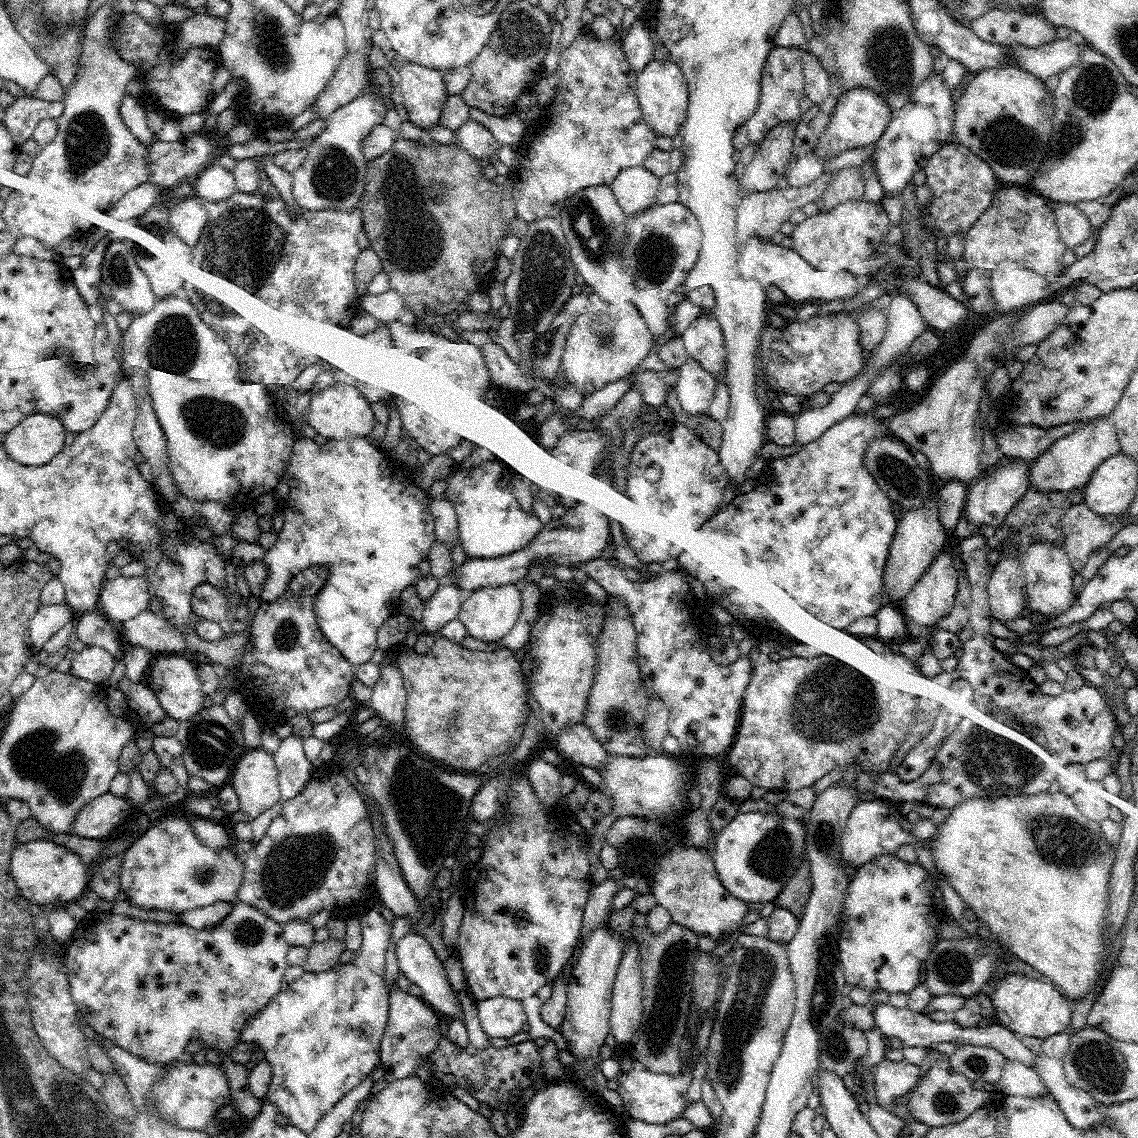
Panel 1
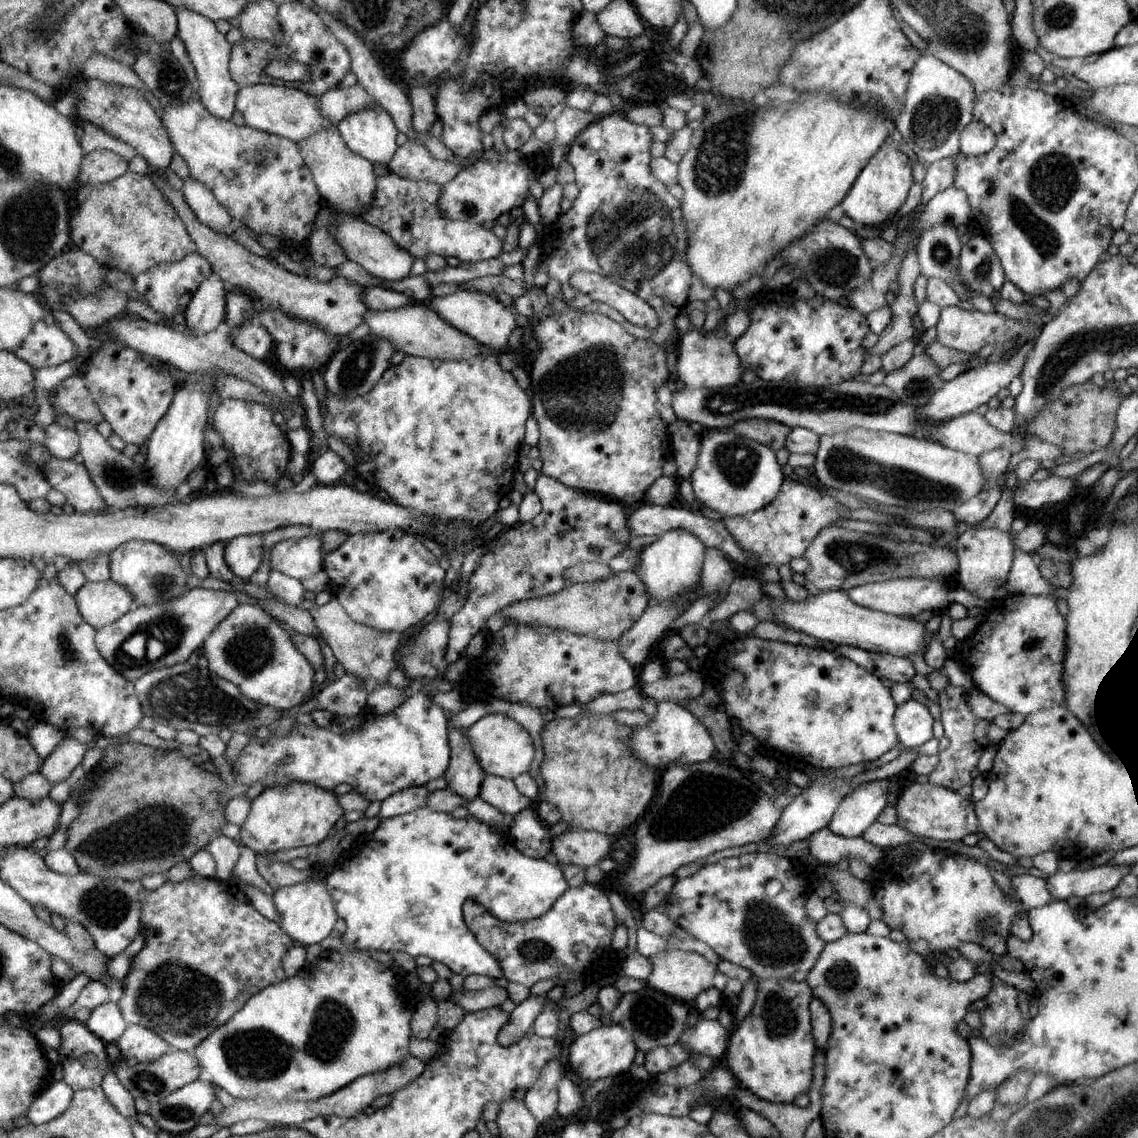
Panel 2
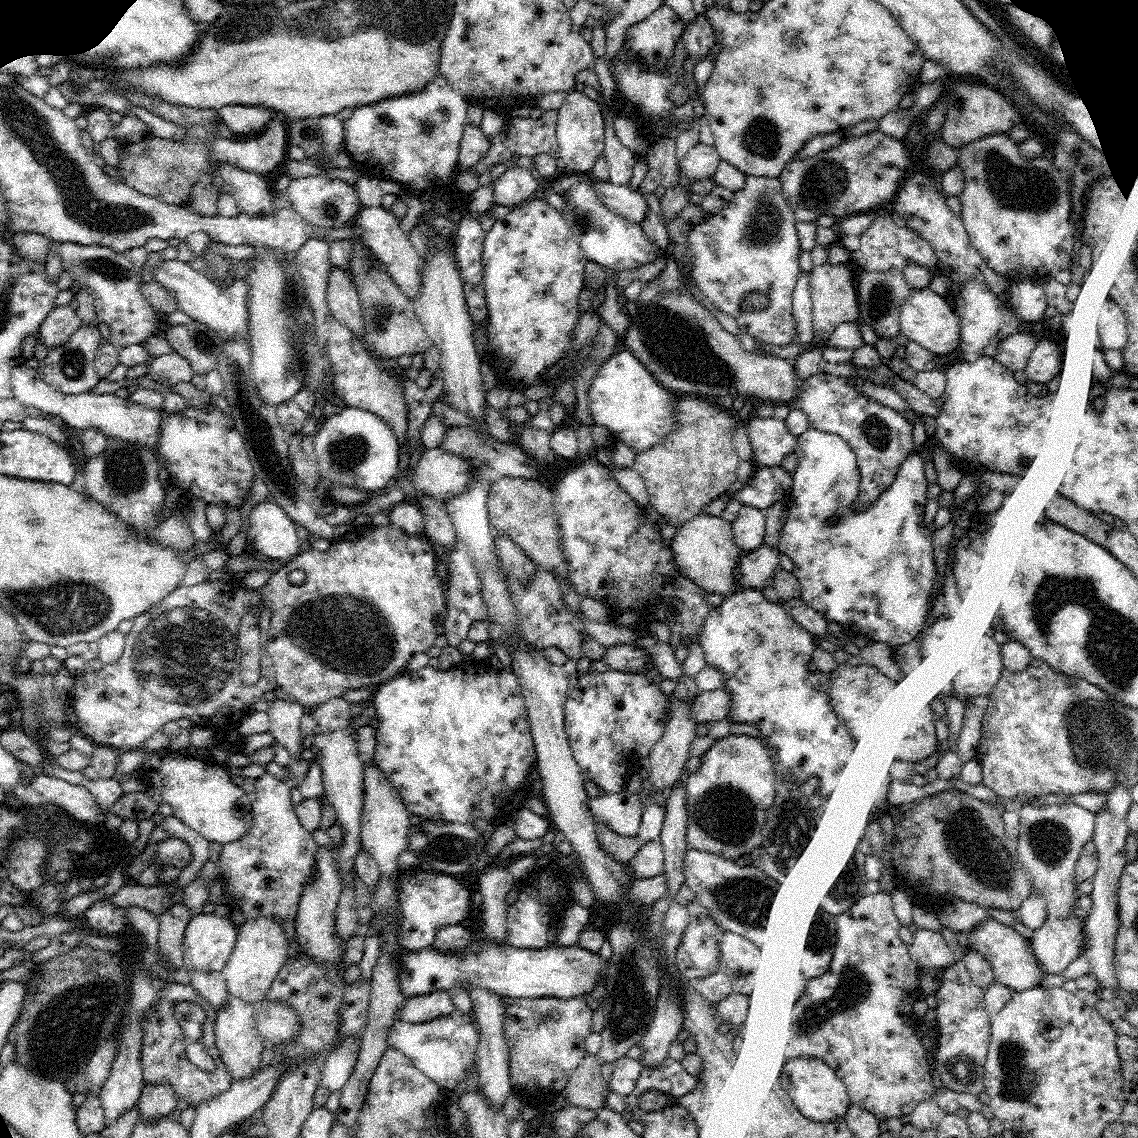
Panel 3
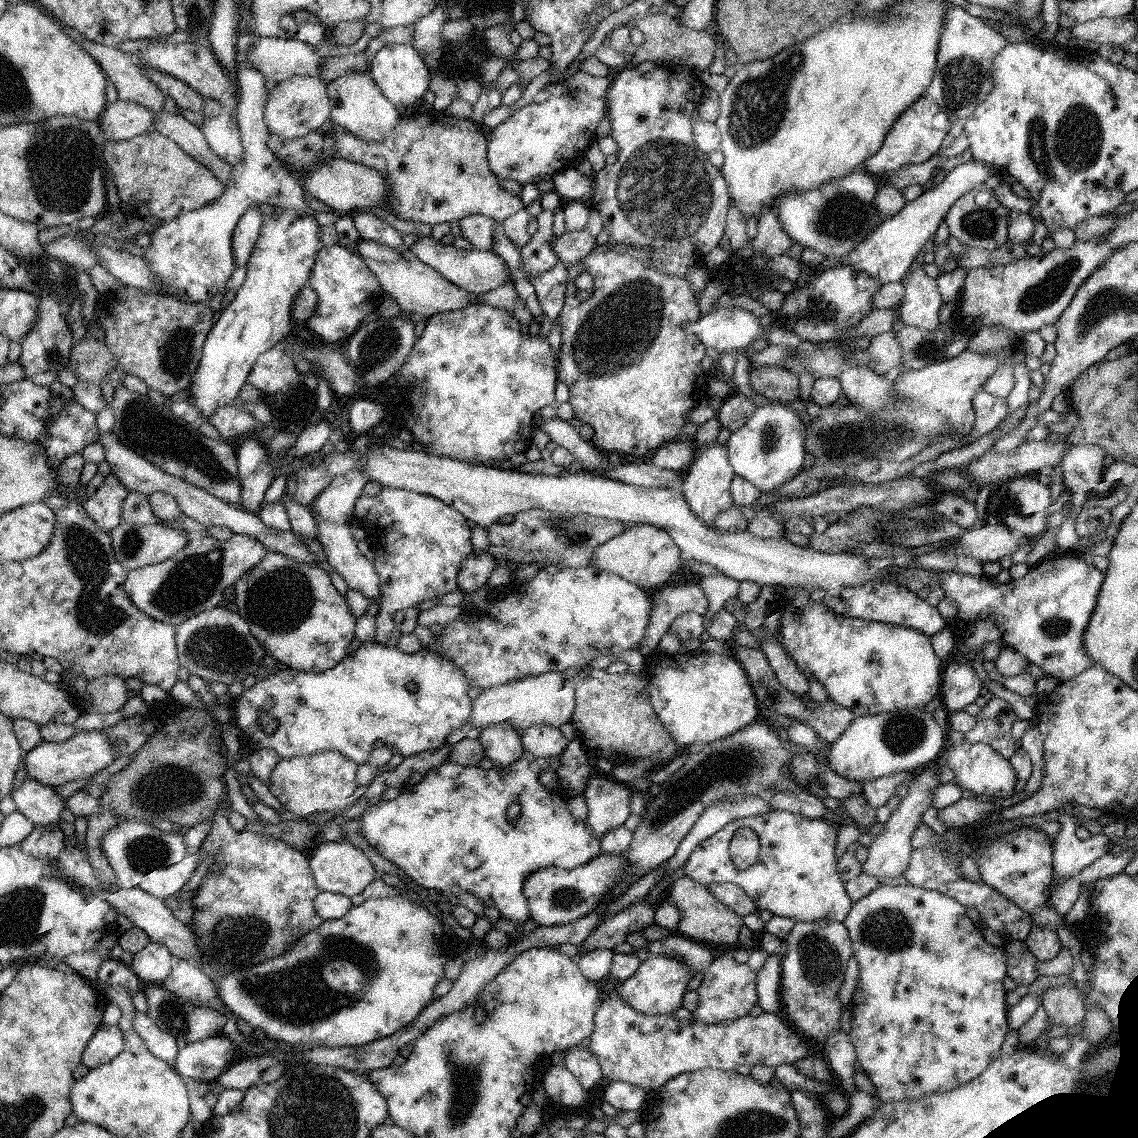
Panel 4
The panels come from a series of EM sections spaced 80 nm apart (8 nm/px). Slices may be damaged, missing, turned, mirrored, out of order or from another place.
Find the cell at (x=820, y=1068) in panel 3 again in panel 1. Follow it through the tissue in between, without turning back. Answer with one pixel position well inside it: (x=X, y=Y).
(x=661, y=90)

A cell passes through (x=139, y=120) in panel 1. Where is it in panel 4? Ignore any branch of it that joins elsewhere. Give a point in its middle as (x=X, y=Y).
(x=109, y=1043)

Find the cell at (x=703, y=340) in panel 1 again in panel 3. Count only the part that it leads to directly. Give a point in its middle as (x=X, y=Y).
(x=649, y=860)

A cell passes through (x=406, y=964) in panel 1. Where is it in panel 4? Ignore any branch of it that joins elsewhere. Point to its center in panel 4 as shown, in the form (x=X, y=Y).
(x=877, y=792)

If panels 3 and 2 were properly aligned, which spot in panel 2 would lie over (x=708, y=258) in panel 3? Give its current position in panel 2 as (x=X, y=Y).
(x=760, y=876)

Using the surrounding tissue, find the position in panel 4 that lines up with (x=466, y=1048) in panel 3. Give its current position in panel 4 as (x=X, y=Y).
(x=188, y=265)

